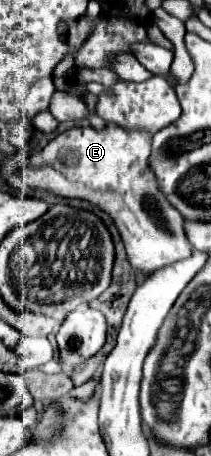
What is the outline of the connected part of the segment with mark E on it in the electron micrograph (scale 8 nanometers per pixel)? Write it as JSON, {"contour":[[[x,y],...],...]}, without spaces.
{"contour":[[[108,123],[108,127],[104,131],[96,131],[92,127],[86,127],[86,129],[76,127],[76,129],[68,129],[68,131],[60,133],[58,137],[54,137],[44,147],[44,151],[30,155],[26,161],[28,169],[22,167],[22,177],[26,179],[26,185],[30,189],[44,189],[58,197],[90,201],[92,205],[106,211],[112,217],[112,221],[124,241],[128,259],[140,279],[144,279],[148,273],[152,273],[156,269],[162,269],[170,263],[186,259],[192,253],[192,245],[188,243],[188,239],[184,235],[184,217],[166,201],[166,197],[162,195],[162,191],[156,183],[156,175],[148,167],[150,141],[152,141],[152,135],[146,131],[126,131],[114,123]]]}

